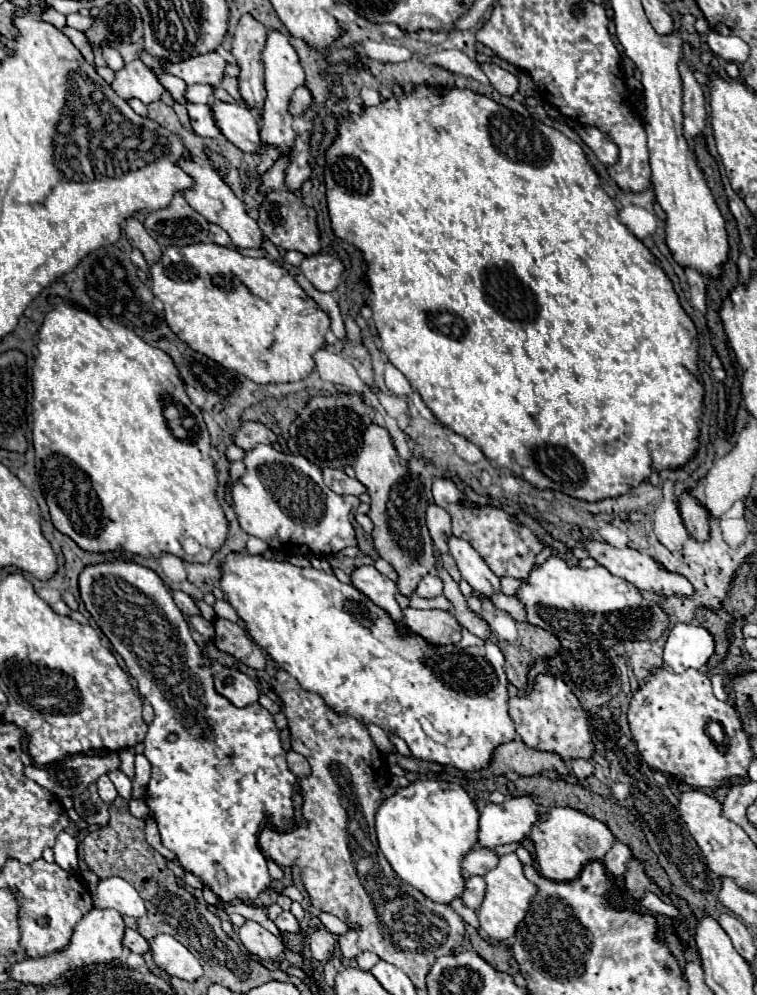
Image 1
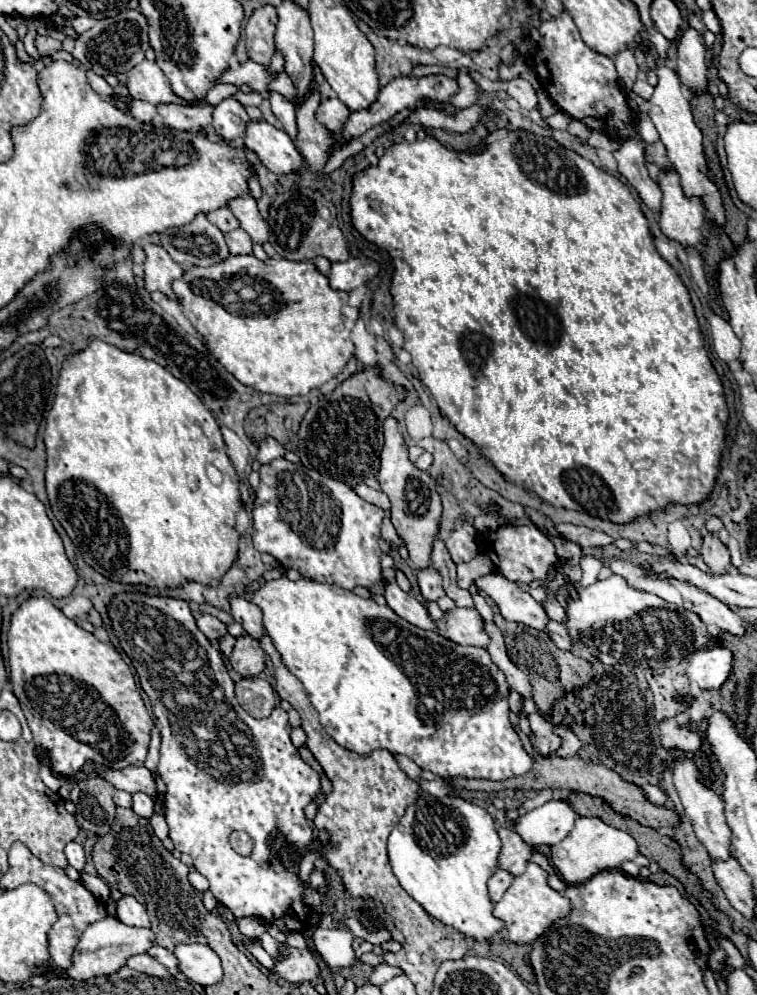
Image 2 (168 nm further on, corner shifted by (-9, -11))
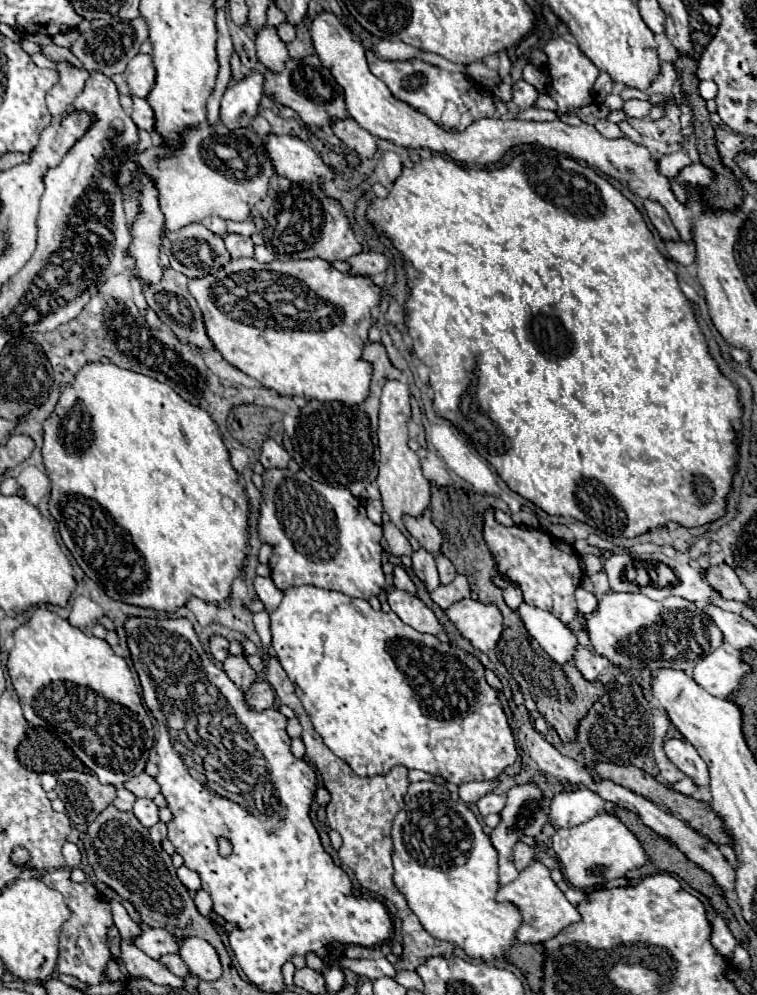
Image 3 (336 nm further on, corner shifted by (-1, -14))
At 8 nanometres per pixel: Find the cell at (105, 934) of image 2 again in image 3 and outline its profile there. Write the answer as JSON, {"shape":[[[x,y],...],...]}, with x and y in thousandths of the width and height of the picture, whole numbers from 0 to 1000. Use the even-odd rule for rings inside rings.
{"shape":[[[199,933],[181,943],[181,951],[199,963],[210,963],[226,957],[236,957],[239,947],[231,945],[231,941],[226,941],[226,937],[218,933]]]}

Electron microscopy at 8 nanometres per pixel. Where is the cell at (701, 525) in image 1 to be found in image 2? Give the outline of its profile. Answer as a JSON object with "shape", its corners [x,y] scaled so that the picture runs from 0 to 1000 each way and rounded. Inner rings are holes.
{"shape":[[[931,536],[929,538],[923,558],[929,560],[929,564],[934,566],[934,570],[942,576],[960,576],[966,572],[963,554],[955,548],[955,544],[947,540],[947,536]]]}

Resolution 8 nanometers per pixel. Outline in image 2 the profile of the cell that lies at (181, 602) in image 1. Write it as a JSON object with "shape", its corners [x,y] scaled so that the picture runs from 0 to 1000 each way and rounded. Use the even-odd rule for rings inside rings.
{"shape":[[[258,616],[258,624],[260,624],[260,630],[266,636],[271,636],[271,640],[276,640],[276,644],[287,644],[292,638],[300,636],[297,628],[284,622],[281,618],[273,618],[273,616]]]}

